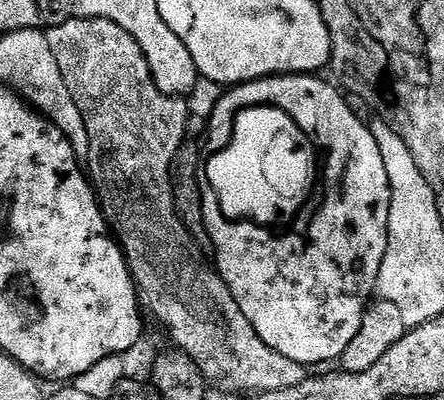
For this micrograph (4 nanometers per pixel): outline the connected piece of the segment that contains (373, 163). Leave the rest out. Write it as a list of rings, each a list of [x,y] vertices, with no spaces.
[[[308,74],[258,78],[255,82],[246,82],[222,93],[225,95],[218,100],[213,115],[208,115],[207,118],[207,157],[203,162],[203,178],[208,189],[209,186],[213,189],[213,195],[210,198],[208,195],[207,198],[208,205],[210,202],[221,214],[206,213],[203,226],[204,229],[209,229],[209,238],[217,249],[215,269],[233,293],[243,316],[247,316],[251,328],[255,328],[263,344],[287,356],[287,360],[295,360],[307,368],[317,368],[313,366],[320,362],[336,363],[338,359],[333,355],[333,350],[342,354],[347,344],[355,340],[355,332],[359,332],[359,324],[377,289],[379,268],[389,247],[391,188],[379,144],[368,125],[364,121],[361,123],[356,112],[345,103],[346,95],[336,85],[333,86],[328,86],[321,76]]]

